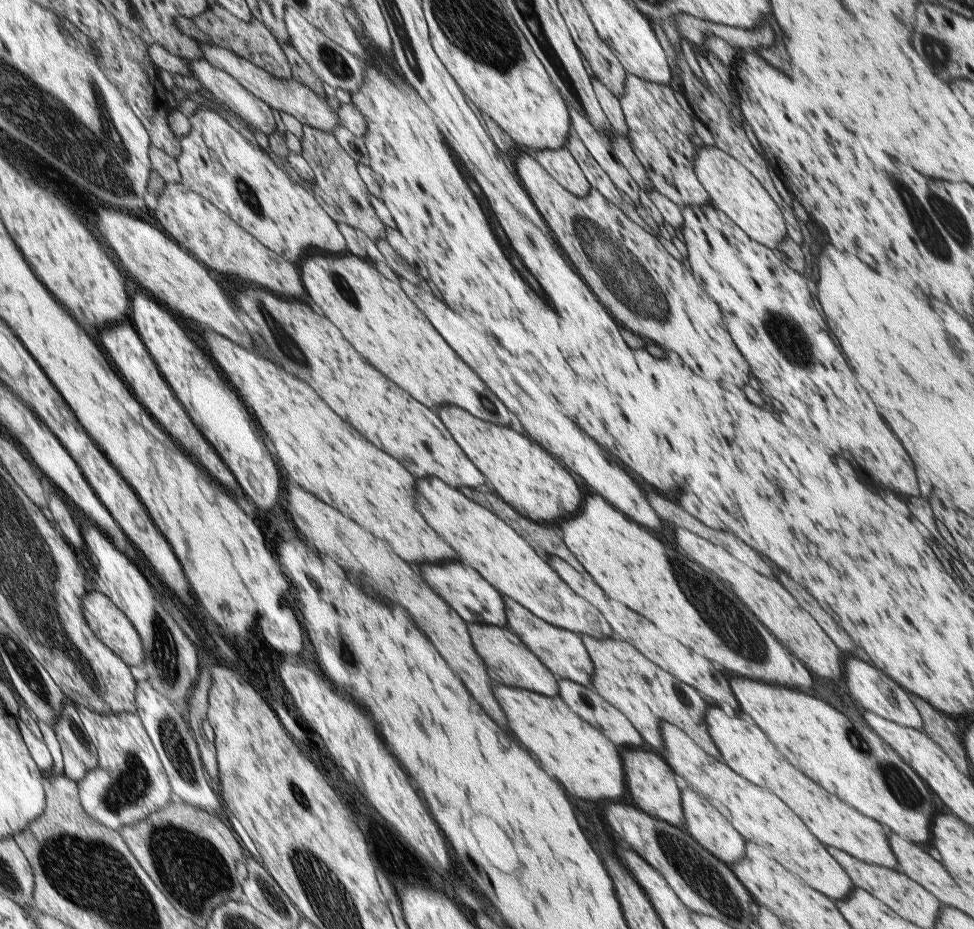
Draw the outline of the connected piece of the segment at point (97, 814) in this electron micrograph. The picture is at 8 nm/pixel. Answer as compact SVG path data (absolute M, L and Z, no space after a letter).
M75 706L75 710L83 724L85 738L97 752L97 766L77 782L79 804L85 814L109 830L119 830L121 826L135 826L135 822L145 816L167 808L173 800L173 790L139 716L101 716L85 706Z

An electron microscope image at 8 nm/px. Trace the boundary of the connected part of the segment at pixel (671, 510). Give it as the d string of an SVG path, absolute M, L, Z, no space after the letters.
M647 492L645 496L647 496L651 508L659 514L659 518L663 518L663 520L667 520L667 522L673 522L677 528L685 528L685 530L693 532L693 534L705 538L707 542L711 542L711 544L715 544L715 546L721 546L721 548L727 550L731 556L735 556L737 560L741 560L743 564L751 566L755 572L759 572L759 574L763 574L763 576L767 576L767 578L775 578L771 566L767 566L767 564L763 562L763 556L757 554L751 546L745 546L745 542L737 540L737 538L735 538L733 534L729 534L727 530L721 532L721 530L713 530L713 528L701 524L701 522L695 520L691 514L687 514L681 506L677 506L677 504L673 504L671 500L659 496L657 492Z

